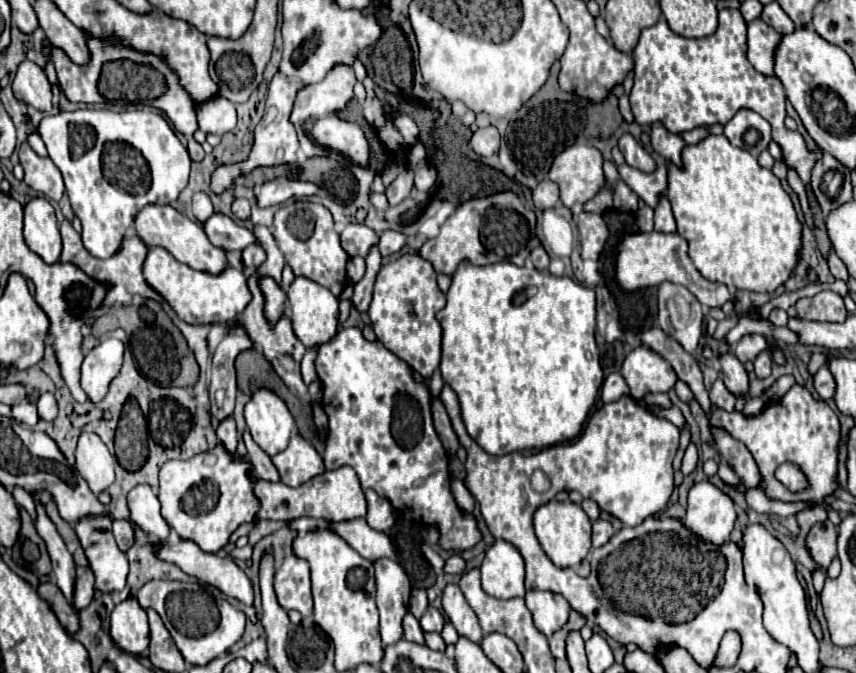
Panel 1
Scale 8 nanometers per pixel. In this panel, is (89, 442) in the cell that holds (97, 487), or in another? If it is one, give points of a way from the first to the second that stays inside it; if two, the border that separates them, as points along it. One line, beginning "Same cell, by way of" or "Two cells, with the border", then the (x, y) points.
Same cell, by way of (97, 465)

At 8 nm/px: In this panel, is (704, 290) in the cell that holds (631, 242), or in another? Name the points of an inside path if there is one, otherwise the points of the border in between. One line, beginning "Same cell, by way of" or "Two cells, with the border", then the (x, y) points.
Same cell, by way of (667, 266)

